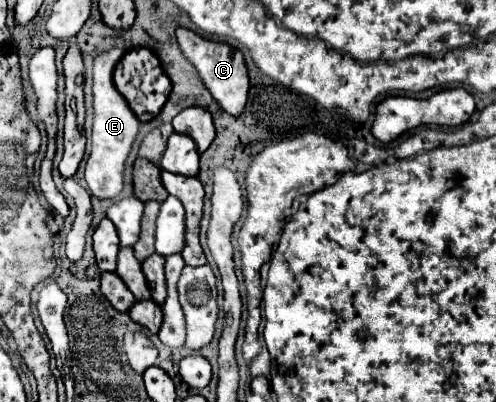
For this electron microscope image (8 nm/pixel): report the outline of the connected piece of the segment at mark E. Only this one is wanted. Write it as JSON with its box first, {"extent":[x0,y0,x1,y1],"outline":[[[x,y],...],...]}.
{"extent":[86,47,140,199],"outline":[[[112,47],[108,51],[102,51],[94,57],[94,127],[92,127],[92,151],[86,161],[86,183],[94,197],[100,199],[112,199],[122,191],[122,173],[124,173],[124,161],[130,153],[130,147],[134,143],[134,137],[138,133],[140,121],[128,107],[128,103],[122,99],[122,95],[116,91],[116,85],[112,81],[112,71],[120,57],[124,55],[124,47]]]}

